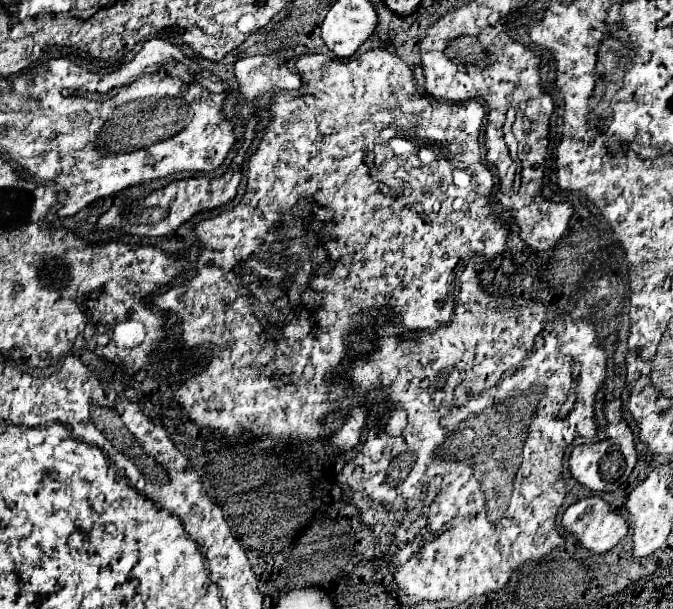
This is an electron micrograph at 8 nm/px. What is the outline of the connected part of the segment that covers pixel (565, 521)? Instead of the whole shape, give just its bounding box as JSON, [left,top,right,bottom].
[562,496,628,552]

